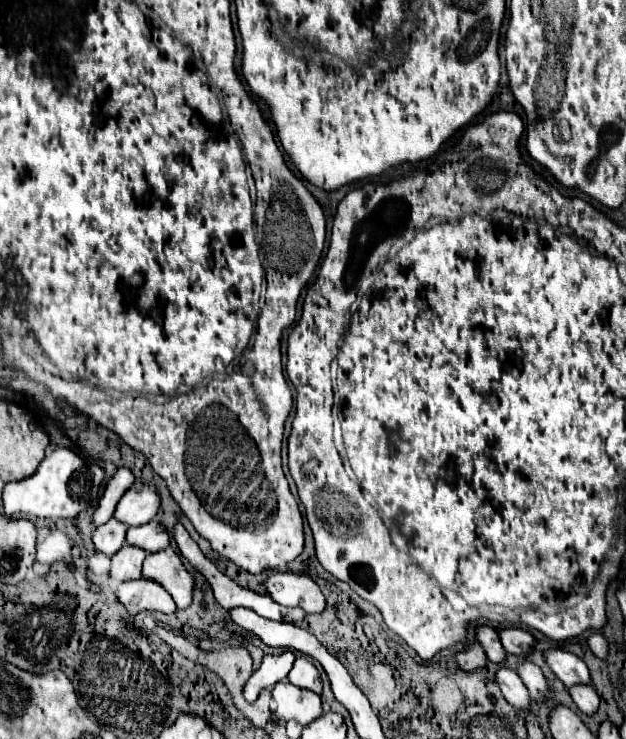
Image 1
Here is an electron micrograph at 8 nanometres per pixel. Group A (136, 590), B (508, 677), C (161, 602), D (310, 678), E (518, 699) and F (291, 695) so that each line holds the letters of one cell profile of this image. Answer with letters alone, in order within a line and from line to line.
A C
B E
D
F

